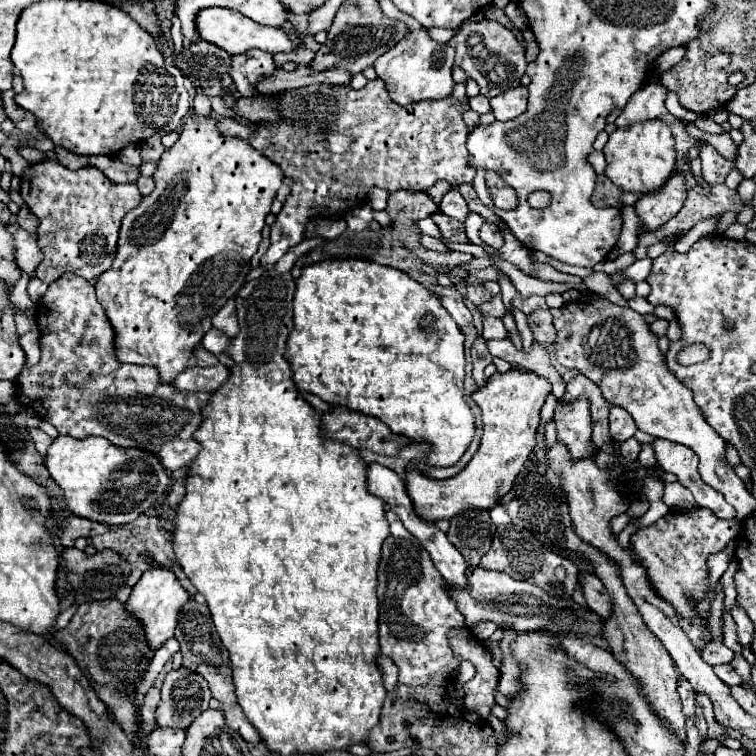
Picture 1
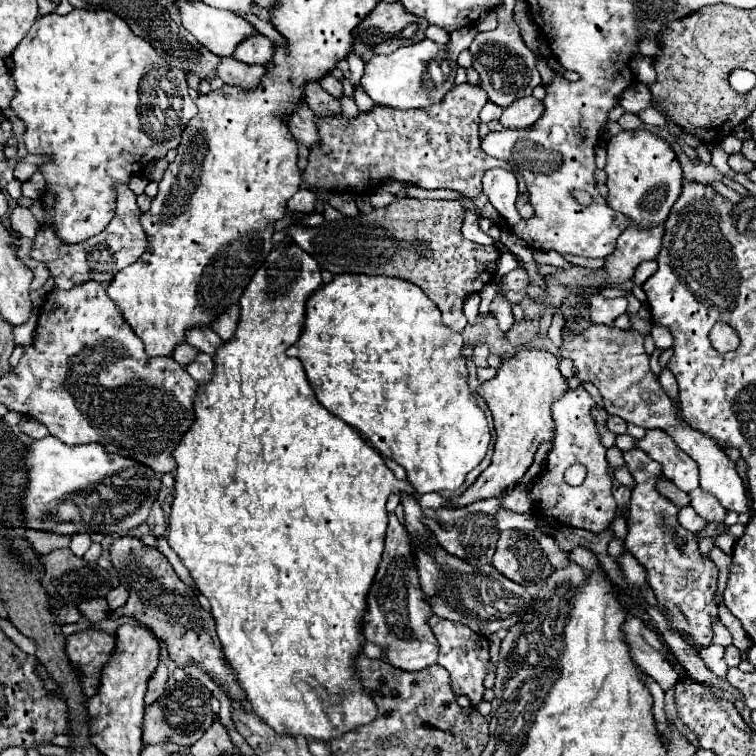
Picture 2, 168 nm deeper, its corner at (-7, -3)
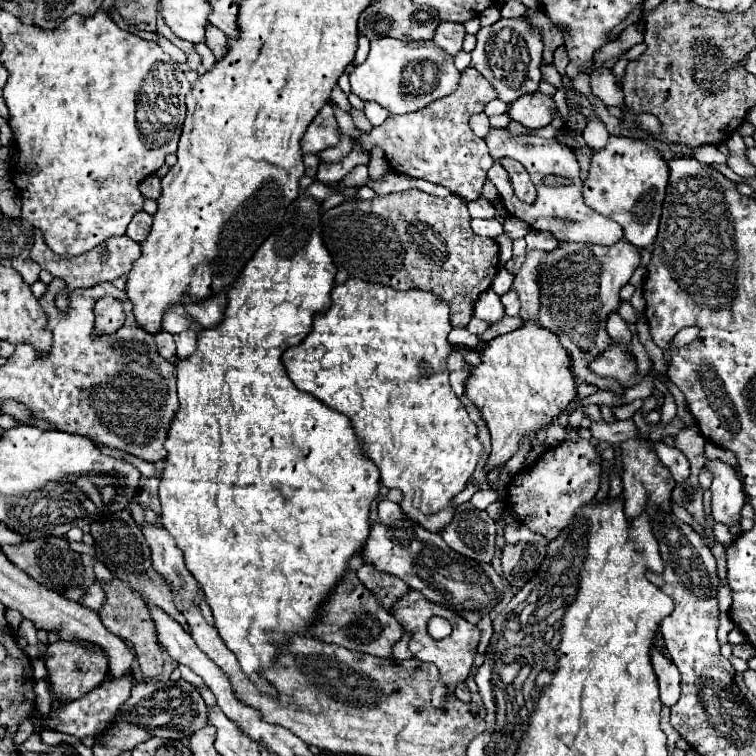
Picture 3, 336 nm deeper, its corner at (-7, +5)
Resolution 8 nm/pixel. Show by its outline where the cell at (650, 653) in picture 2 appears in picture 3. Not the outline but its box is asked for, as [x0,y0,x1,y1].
[652,648,680,706]

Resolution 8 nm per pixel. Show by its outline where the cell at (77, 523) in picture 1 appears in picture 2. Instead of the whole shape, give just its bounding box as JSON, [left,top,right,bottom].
[24,530,72,554]

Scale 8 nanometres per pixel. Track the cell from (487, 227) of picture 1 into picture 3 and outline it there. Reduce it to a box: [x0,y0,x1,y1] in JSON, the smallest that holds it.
[468,196,496,218]

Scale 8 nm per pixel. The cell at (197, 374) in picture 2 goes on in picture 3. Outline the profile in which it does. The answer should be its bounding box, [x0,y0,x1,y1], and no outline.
[174,330,196,358]

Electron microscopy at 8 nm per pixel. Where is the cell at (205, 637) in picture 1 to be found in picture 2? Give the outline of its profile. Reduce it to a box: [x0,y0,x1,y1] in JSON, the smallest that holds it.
[110,536,244,704]

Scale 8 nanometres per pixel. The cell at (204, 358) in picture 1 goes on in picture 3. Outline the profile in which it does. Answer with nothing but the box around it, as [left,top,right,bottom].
[154,332,176,362]

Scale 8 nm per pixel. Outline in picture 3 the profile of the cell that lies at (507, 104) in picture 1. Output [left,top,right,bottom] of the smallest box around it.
[510,92,558,130]

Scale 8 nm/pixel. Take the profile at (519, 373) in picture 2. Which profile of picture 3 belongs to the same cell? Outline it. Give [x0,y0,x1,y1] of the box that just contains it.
[464,320,576,470]

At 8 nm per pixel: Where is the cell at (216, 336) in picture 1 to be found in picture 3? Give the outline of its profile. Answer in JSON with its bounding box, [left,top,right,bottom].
[160,304,202,334]

